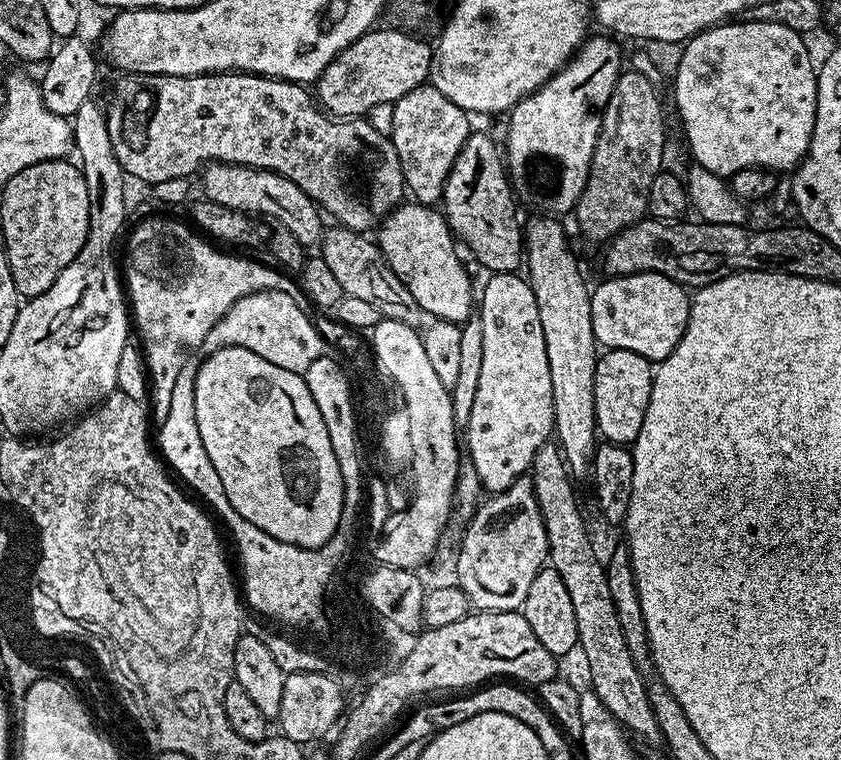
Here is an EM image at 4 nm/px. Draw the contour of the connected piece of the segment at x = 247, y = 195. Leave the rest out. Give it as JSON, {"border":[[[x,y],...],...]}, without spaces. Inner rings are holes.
{"border":[[[219,162],[207,165],[203,169],[203,176],[203,195],[207,199],[218,202],[230,210],[246,212],[256,218],[267,218],[289,229],[294,237],[298,238],[298,242],[305,246],[321,243],[326,232],[325,217],[318,205],[306,194],[306,190],[290,182],[290,178],[265,168],[251,168],[245,164],[221,164]]]}

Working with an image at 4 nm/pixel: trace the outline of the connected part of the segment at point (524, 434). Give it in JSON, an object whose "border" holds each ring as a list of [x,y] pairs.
{"border":[[[493,272],[487,277],[484,293],[478,296],[478,319],[482,322],[482,371],[478,377],[478,394],[474,394],[474,407],[470,410],[470,422],[466,426],[466,454],[472,458],[470,467],[478,474],[480,487],[485,493],[499,494],[521,479],[531,469],[534,454],[543,444],[553,439],[556,423],[554,422],[554,394],[550,390],[550,362],[546,362],[546,338],[542,338],[542,322],[538,319],[538,302],[534,302],[534,290],[528,285],[523,275],[515,272]]]}

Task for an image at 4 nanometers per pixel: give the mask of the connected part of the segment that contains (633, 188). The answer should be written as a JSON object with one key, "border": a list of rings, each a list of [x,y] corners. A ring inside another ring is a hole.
{"border":[[[631,70],[621,71],[616,79],[616,88],[610,94],[600,117],[600,133],[590,162],[590,174],[574,209],[581,234],[596,244],[603,245],[624,228],[629,228],[631,224],[637,224],[648,216],[650,185],[665,167],[664,108],[660,105],[660,96],[656,92],[659,92],[657,85],[652,84],[650,78]]]}

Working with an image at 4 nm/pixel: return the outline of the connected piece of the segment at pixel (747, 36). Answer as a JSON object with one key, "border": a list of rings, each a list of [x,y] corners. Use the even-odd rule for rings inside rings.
{"border":[[[749,18],[741,24],[738,22],[721,22],[711,28],[705,28],[703,32],[697,32],[691,40],[683,45],[684,53],[680,56],[680,65],[676,68],[676,108],[680,111],[680,120],[684,123],[684,136],[688,139],[688,148],[699,167],[710,170],[714,174],[731,178],[738,170],[747,168],[771,168],[777,173],[787,173],[795,169],[796,165],[804,159],[814,134],[814,122],[816,121],[816,77],[817,65],[812,65],[812,56],[804,45],[805,37],[795,32],[789,26],[778,22],[754,21]]]}

